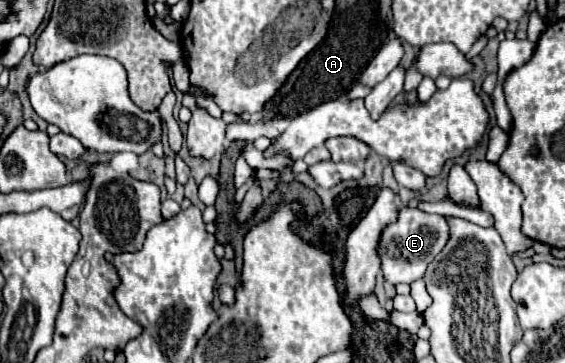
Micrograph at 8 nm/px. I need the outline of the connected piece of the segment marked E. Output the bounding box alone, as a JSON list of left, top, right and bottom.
[378,207,448,285]

